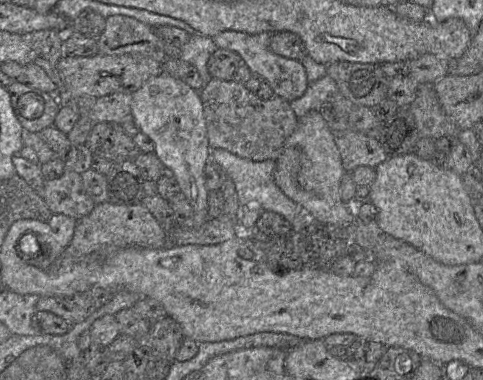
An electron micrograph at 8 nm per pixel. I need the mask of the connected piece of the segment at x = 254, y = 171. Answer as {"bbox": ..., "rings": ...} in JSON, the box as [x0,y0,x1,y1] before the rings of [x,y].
{"bbox":[209,149,309,235],"rings":[[[224,149],[211,150],[209,161],[227,174],[234,183],[239,204],[242,207],[259,205],[263,210],[273,211],[285,218],[293,227],[293,235],[298,235],[299,227],[309,219],[304,211],[288,198],[274,181],[275,160],[252,161],[241,158]]]}

